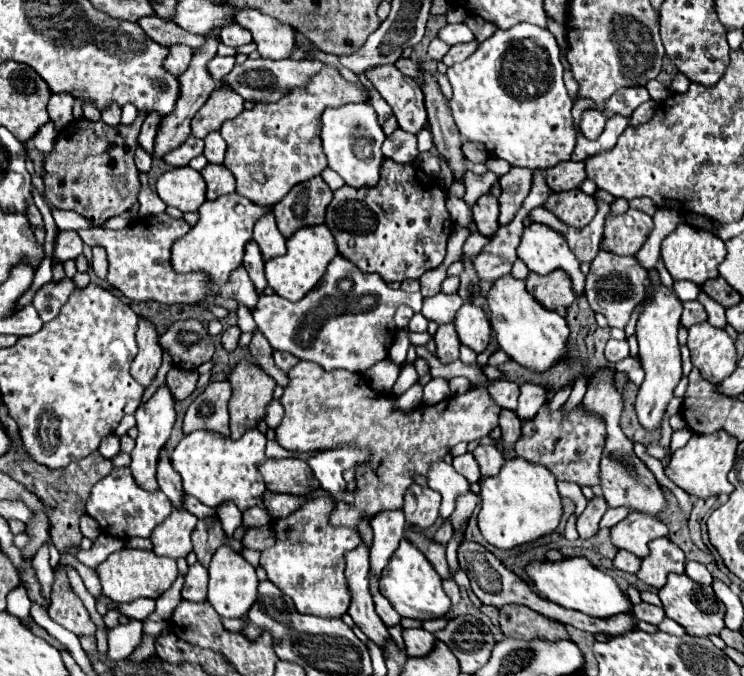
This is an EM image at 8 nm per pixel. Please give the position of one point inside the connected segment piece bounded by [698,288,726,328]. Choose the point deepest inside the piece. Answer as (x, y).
(716, 317)

